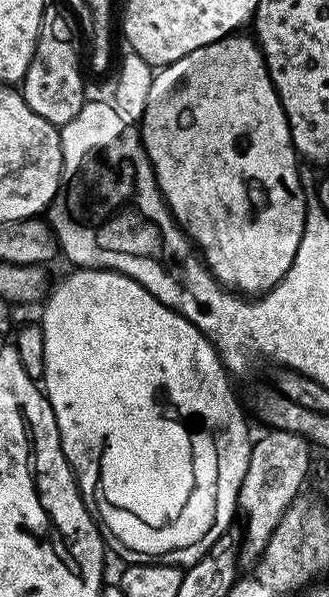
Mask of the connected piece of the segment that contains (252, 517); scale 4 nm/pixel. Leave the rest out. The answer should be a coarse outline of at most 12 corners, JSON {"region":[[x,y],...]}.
{"region":[[275,430],[252,445],[238,512],[255,564],[301,495],[313,449]]}

